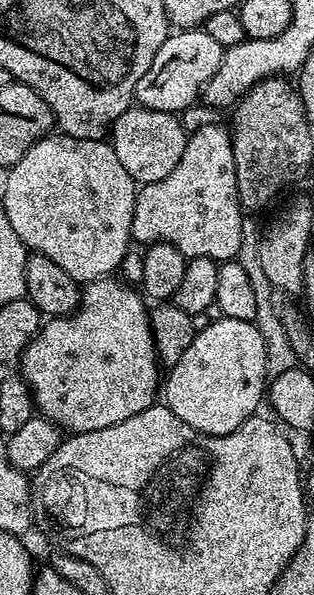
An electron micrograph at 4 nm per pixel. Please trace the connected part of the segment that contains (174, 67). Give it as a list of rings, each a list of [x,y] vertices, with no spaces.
[[[179,28],[168,33],[165,44],[161,44],[161,48],[157,48],[157,56],[153,56],[153,64],[149,64],[145,76],[137,80],[134,101],[150,110],[170,114],[180,112],[195,101],[198,103],[203,89],[221,66],[224,49],[205,28]]]

